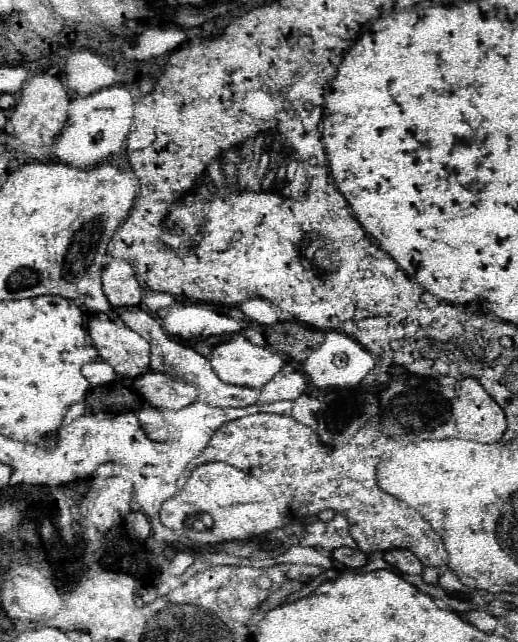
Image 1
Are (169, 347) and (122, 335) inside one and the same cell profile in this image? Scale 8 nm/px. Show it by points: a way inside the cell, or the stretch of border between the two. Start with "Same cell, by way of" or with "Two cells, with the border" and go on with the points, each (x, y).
Two cells, with the border (112, 317), (121, 320), (126, 326), (133, 328), (148, 341), (150, 345), (149, 369)

